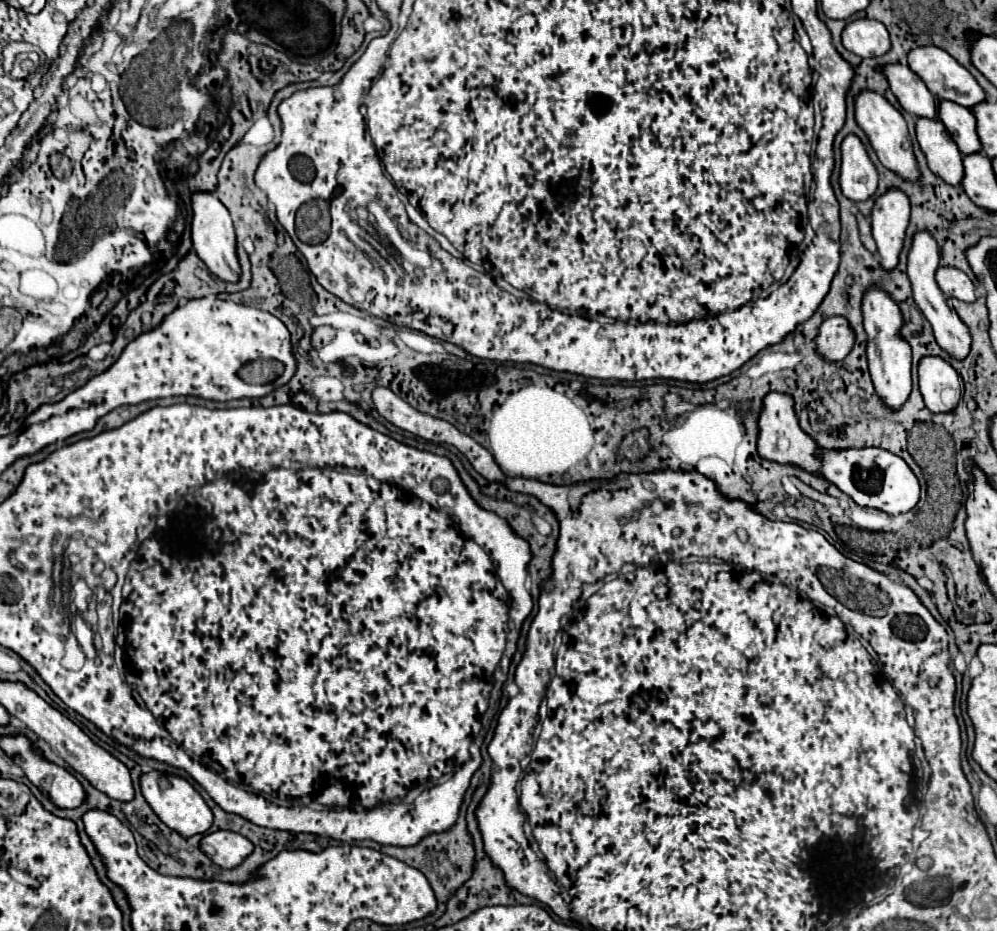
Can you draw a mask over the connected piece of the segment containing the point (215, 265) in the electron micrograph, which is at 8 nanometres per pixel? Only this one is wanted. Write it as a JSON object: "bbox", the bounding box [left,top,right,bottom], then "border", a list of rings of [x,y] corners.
{"bbox":[191,193,241,283],"border":[[[195,193],[193,195],[191,235],[193,235],[193,249],[199,255],[199,259],[207,265],[207,269],[215,277],[219,277],[227,283],[237,283],[241,277],[241,265],[239,265],[239,257],[237,257],[235,227],[233,227],[229,211],[215,195],[211,195],[211,193]]]}

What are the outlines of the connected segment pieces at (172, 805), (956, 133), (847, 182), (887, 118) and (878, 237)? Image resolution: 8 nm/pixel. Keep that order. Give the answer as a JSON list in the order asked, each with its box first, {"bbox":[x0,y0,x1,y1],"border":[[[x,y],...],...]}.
[{"bbox":[141,771,213,837],"border":[[[151,771],[141,777],[141,791],[151,805],[151,809],[157,813],[157,817],[175,833],[181,837],[193,837],[193,835],[205,835],[209,827],[213,825],[213,813],[209,805],[203,801],[203,797],[181,777],[175,775],[163,775],[157,771]]]},{"bbox":[939,101,981,155],"border":[[[941,101],[939,105],[939,119],[951,133],[953,141],[957,143],[963,155],[981,153],[981,141],[977,137],[977,123],[971,109],[963,109],[951,101]]]},{"bbox":[841,135,877,201],"border":[[[847,135],[841,145],[841,191],[851,201],[867,201],[877,191],[877,169],[857,135]]]},{"bbox":[855,91,921,183],"border":[[[863,91],[855,101],[855,119],[857,119],[857,125],[869,137],[871,147],[875,149],[879,161],[887,169],[895,171],[905,181],[917,183],[921,179],[921,171],[919,171],[919,165],[917,165],[915,153],[913,153],[913,143],[911,143],[911,137],[909,137],[909,131],[907,131],[907,123],[903,119],[903,115],[885,97],[879,97],[873,91],[871,93]]]},{"bbox":[871,189,909,271],"border":[[[891,189],[881,195],[871,213],[873,239],[877,243],[877,253],[881,255],[881,269],[893,271],[899,263],[899,253],[903,249],[905,231],[909,225],[909,199],[905,193]]]}]

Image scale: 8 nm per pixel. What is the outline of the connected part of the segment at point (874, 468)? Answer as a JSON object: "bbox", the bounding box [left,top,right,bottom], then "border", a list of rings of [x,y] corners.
{"bbox":[759,393,921,515],"border":[[[769,393],[765,397],[763,413],[759,419],[759,455],[775,463],[797,465],[809,473],[823,475],[843,493],[847,493],[859,507],[881,509],[889,515],[899,515],[911,511],[919,503],[921,485],[911,467],[899,457],[883,449],[845,449],[845,451],[827,451],[819,449],[815,441],[805,435],[799,427],[797,415],[793,411],[793,399],[783,393]]]}

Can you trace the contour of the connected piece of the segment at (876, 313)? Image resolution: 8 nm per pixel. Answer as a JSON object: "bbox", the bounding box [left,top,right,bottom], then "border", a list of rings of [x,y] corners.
{"bbox":[863,289,911,411],"border":[[[869,289],[863,299],[863,321],[867,331],[867,359],[869,371],[877,395],[887,405],[887,409],[897,411],[903,407],[911,395],[911,347],[899,337],[903,325],[901,311],[897,303],[881,289]]]}

